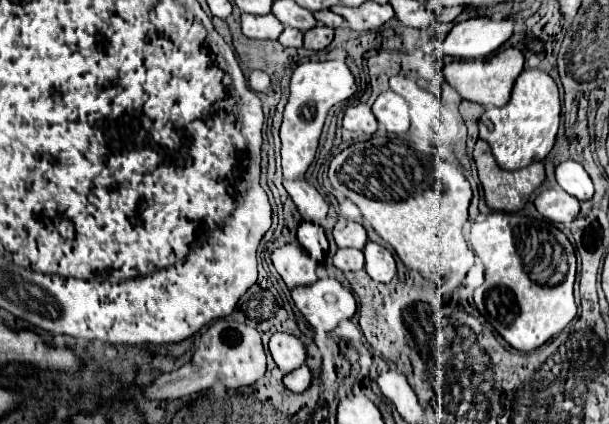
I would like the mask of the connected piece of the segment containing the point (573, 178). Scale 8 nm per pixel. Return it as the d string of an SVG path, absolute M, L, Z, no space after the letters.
M565 161L555 169L557 183L579 201L589 201L593 197L593 183L585 169L575 161Z

